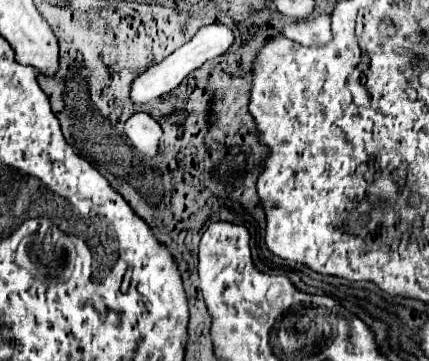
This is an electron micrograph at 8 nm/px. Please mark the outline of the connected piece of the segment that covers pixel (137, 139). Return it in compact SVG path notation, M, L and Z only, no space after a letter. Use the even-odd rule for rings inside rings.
M144 111L134 113L126 121L124 131L126 131L132 147L136 147L142 155L146 155L150 159L158 157L158 153L160 153L160 139L162 139L164 131L162 131L160 123L152 115L148 115ZM132 121L138 121L138 123L132 125Z

